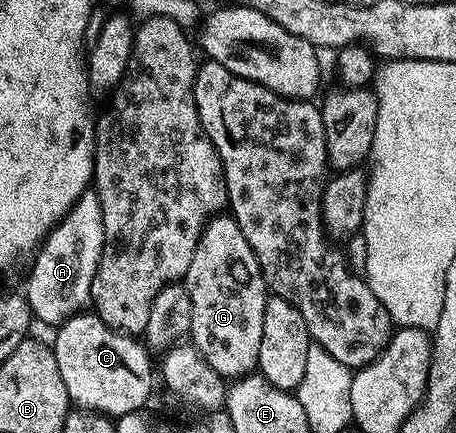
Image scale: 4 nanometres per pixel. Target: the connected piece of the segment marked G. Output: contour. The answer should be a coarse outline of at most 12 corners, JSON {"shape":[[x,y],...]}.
{"shape":[[234,216],[185,283],[190,343],[219,376],[259,366],[269,289]]}

